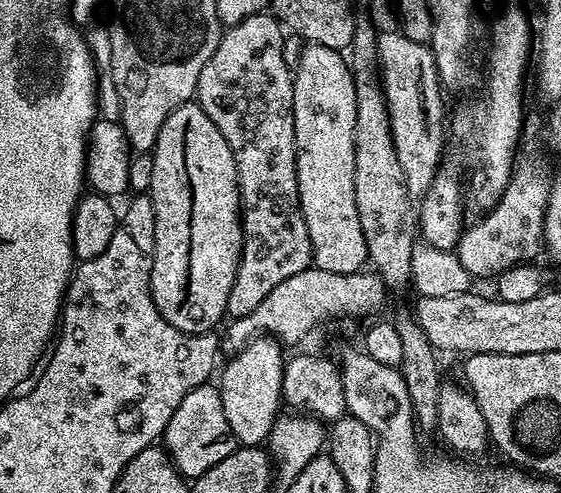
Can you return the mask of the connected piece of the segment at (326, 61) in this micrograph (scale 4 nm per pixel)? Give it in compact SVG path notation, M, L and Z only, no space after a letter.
M305 43L302 46L301 56L297 59L297 67L292 72L293 76L293 124L295 125L295 149L297 150L297 180L299 181L299 205L303 213L303 221L307 221L307 237L311 237L311 249L313 250L312 266L319 269L327 269L327 273L355 273L362 270L366 266L369 254L367 253L367 241L363 241L363 229L359 229L359 209L355 209L355 141L353 134L355 133L355 80L353 80L352 66L347 62L346 56L342 52L331 49L327 45L319 45L318 43Z

